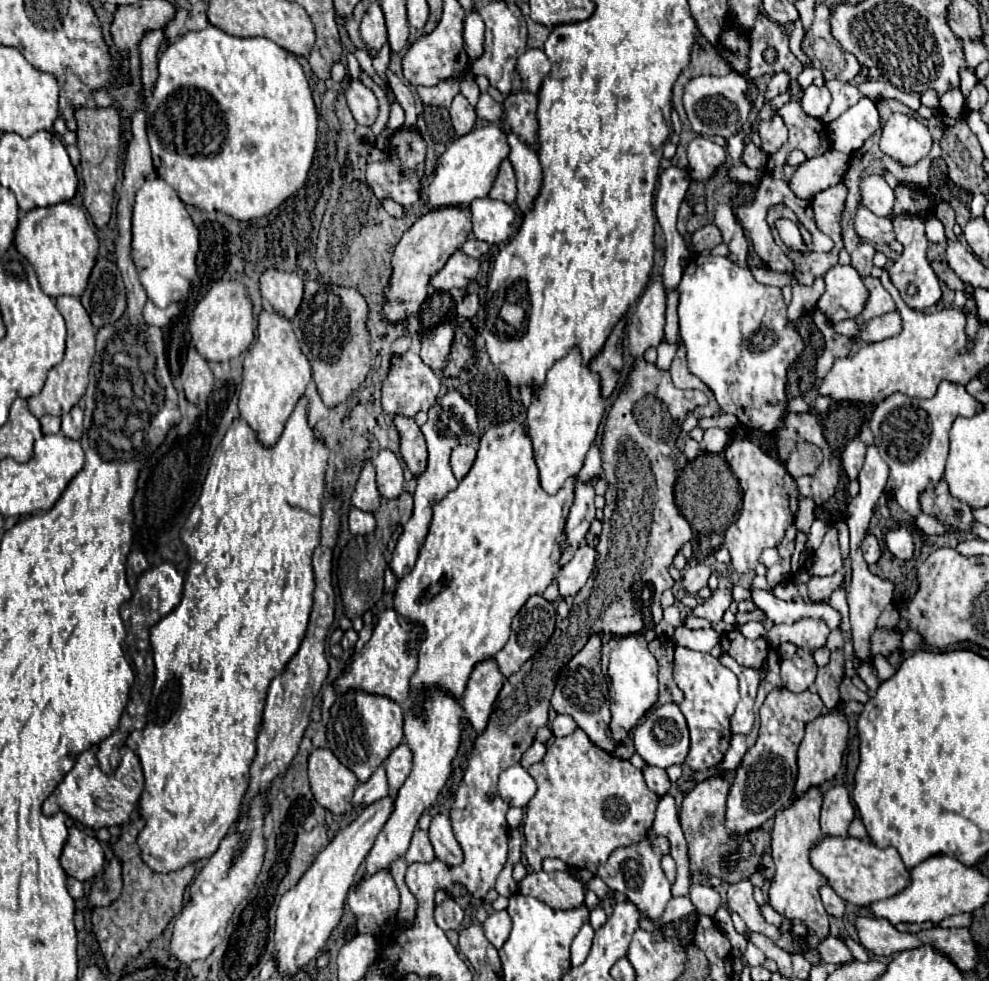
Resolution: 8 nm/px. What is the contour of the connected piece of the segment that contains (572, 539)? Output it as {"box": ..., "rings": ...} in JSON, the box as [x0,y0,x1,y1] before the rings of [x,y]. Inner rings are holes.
{"box":[560,482,594,566],"rings":[[[576,482],[576,498],[570,508],[568,520],[566,520],[566,540],[562,544],[562,560],[560,566],[564,566],[572,556],[574,550],[580,546],[584,536],[588,534],[590,522],[594,520],[594,482]]]}

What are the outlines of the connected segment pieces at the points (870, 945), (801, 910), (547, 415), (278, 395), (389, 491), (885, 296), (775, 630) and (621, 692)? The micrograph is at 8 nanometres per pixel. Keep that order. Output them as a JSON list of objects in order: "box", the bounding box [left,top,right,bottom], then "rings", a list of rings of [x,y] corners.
[{"box":[854,916,924,956],"rings":[[[858,916],[854,922],[860,944],[878,956],[894,956],[894,952],[918,948],[924,944],[922,934],[898,932],[886,918]]]},{"box":[770,786,828,964],"rings":[[[810,786],[802,796],[794,798],[792,804],[782,811],[778,811],[774,817],[772,828],[772,860],[776,864],[776,876],[770,882],[770,906],[784,914],[788,920],[800,918],[808,928],[810,936],[804,936],[806,946],[814,950],[814,954],[804,954],[812,964],[814,958],[820,958],[818,954],[818,938],[824,938],[828,930],[828,914],[822,906],[818,888],[826,884],[826,878],[814,870],[810,864],[810,850],[822,842],[824,834],[820,832],[820,806],[822,806],[822,788]]]},{"box":[528,346,606,494],"rings":[[[574,346],[548,370],[544,384],[534,392],[528,408],[528,434],[532,436],[534,458],[540,468],[540,484],[548,494],[556,494],[566,478],[580,472],[604,412],[606,402],[600,392],[600,376],[582,364],[580,350]]]},{"box":[240,310,310,446],"rings":[[[262,310],[258,314],[258,338],[244,358],[244,380],[240,390],[240,416],[252,426],[264,446],[274,446],[280,438],[286,420],[290,418],[298,398],[310,382],[310,362],[302,354],[286,316]]]},{"box":[374,450,404,498],"rings":[[[382,450],[374,460],[376,468],[376,480],[378,480],[378,492],[384,498],[398,498],[404,492],[404,476],[400,460],[390,450]]]},{"box":[854,276,896,326],"rings":[[[866,276],[862,278],[866,290],[868,290],[868,300],[864,304],[864,310],[854,318],[854,322],[858,326],[864,326],[868,320],[876,318],[876,316],[882,316],[890,310],[896,310],[896,304],[890,296],[890,292],[882,286],[880,278],[874,278],[874,276]]]},{"box":[766,618,830,652],"rings":[[[806,618],[802,622],[796,622],[794,626],[772,626],[772,630],[766,634],[772,648],[778,648],[782,642],[794,642],[798,648],[806,652],[814,652],[822,646],[826,646],[830,630],[822,620]]]},{"box":[602,634,658,744],"rings":[[[644,634],[630,636],[614,636],[608,644],[604,644],[602,658],[606,664],[606,674],[610,676],[610,730],[616,744],[624,744],[628,732],[638,724],[638,720],[654,706],[658,700],[658,664],[652,652],[648,650],[648,642]]]}]

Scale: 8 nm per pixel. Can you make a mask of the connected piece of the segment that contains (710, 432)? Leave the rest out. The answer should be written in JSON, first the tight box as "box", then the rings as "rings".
{"box":[700,428,728,454],"rings":[[[708,428],[704,432],[704,438],[700,442],[700,447],[703,452],[718,454],[722,452],[728,445],[728,434],[720,428]]]}

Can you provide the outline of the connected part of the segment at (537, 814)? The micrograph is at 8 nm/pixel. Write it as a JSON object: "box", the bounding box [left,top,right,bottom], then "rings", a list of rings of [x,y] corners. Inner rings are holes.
{"box":[524,728,658,874],"rings":[[[576,728],[570,736],[554,738],[542,762],[530,766],[530,776],[536,780],[538,792],[528,802],[528,812],[524,822],[524,838],[526,838],[524,854],[528,864],[536,872],[542,870],[544,858],[560,858],[568,866],[586,868],[592,874],[596,874],[598,866],[606,862],[616,848],[628,846],[630,842],[638,842],[638,838],[642,838],[642,834],[654,822],[658,796],[646,786],[642,770],[634,768],[628,760],[616,758],[598,748],[596,744],[592,744],[592,740],[580,728]]]}

